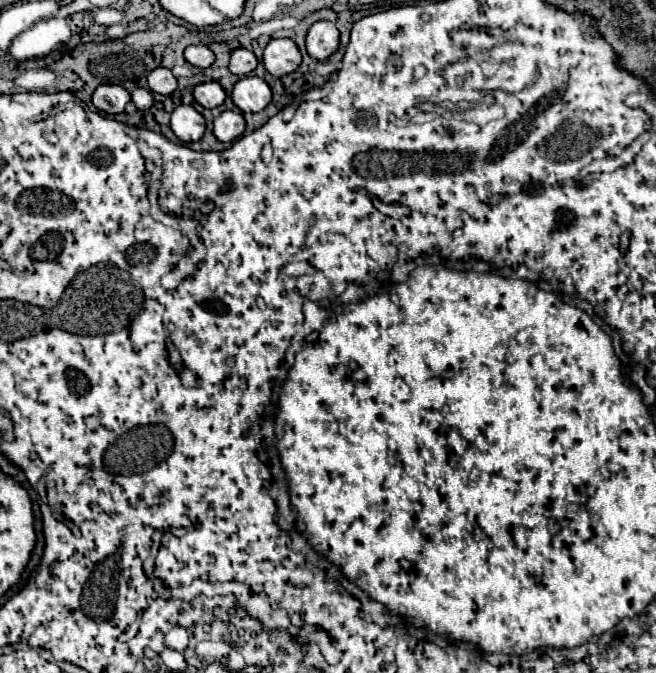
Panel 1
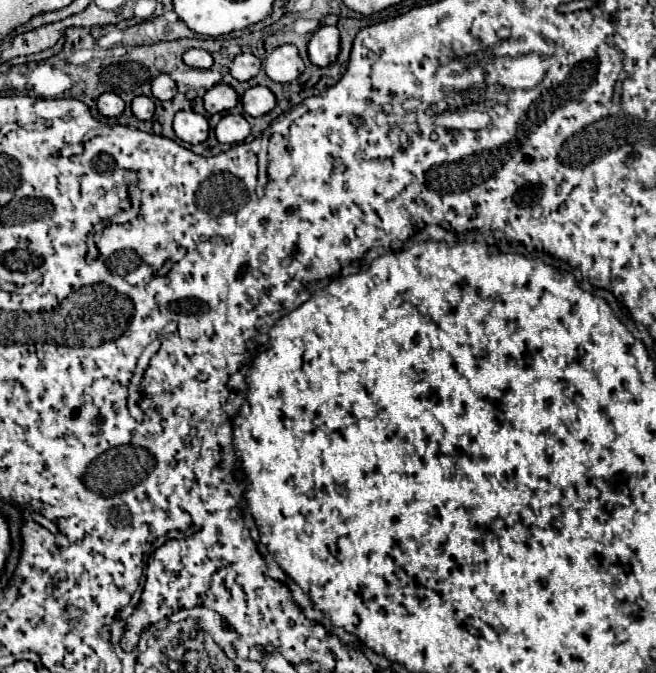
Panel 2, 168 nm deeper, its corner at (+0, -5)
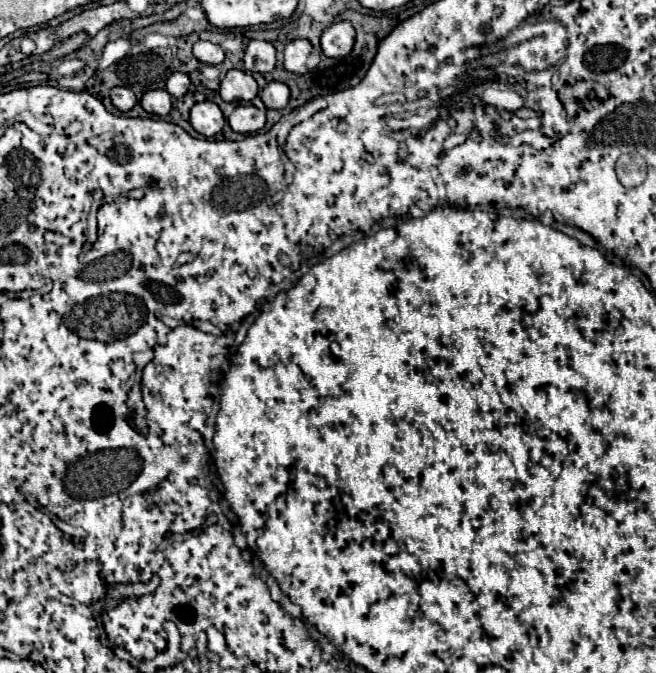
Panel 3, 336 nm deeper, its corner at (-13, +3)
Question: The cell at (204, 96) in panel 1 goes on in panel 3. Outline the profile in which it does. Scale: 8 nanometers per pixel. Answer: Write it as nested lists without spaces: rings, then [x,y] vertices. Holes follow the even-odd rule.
[[[230,70],[220,82],[220,96],[224,102],[248,102],[258,94],[258,84],[252,74],[244,70]]]

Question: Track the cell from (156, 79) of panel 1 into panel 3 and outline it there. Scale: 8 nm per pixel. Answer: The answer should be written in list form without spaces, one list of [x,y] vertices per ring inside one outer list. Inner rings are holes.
[[[174,72],[174,74],[168,78],[168,82],[166,82],[166,90],[168,90],[174,98],[184,96],[184,94],[188,92],[188,86],[190,86],[190,78],[188,78],[188,74],[184,74],[184,72]]]

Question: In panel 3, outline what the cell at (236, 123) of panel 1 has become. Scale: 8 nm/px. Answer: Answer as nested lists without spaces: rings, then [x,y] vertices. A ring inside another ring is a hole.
[[[240,104],[230,114],[228,124],[238,134],[254,134],[254,132],[258,132],[258,130],[264,128],[266,118],[264,118],[264,112],[258,110],[256,106],[252,106],[252,104]]]

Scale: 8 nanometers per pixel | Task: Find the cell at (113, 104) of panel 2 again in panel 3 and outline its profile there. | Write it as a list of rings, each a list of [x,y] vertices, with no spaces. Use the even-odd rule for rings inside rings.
[[[112,88],[112,90],[110,90],[110,98],[112,98],[112,104],[114,104],[120,112],[128,112],[128,110],[132,110],[132,108],[138,104],[134,92],[128,90],[128,88]]]

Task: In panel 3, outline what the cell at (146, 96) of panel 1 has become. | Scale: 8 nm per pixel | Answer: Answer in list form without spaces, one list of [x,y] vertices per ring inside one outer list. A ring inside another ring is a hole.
[[[148,90],[142,100],[140,106],[148,112],[148,114],[156,114],[156,116],[168,116],[170,108],[172,108],[172,96],[166,90]]]

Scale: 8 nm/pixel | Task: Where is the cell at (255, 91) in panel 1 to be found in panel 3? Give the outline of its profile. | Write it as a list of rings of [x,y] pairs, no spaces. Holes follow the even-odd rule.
[[[268,82],[260,92],[260,100],[266,108],[282,110],[290,100],[290,90],[284,82]]]

